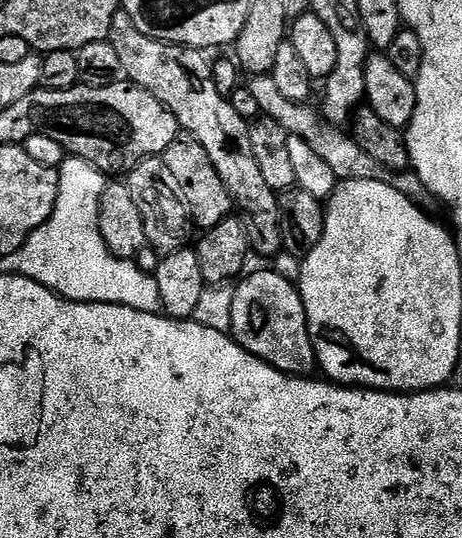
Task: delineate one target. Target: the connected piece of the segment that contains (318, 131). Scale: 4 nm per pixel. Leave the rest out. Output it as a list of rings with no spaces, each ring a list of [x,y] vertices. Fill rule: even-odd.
[[[252,75],[246,86],[249,93],[253,93],[253,98],[257,100],[260,112],[266,118],[277,121],[277,125],[281,125],[281,129],[285,129],[285,133],[289,133],[293,137],[301,137],[301,141],[312,146],[317,155],[324,158],[329,169],[333,169],[336,180],[373,181],[376,179],[387,183],[393,189],[397,189],[397,193],[409,197],[414,203],[427,205],[427,202],[433,199],[428,184],[423,181],[423,176],[415,174],[414,170],[411,169],[401,172],[390,171],[385,165],[373,161],[373,157],[369,157],[369,153],[365,153],[365,149],[361,149],[361,145],[357,145],[357,141],[350,134],[343,133],[342,126],[330,123],[323,115],[322,110],[315,108],[314,111],[310,102],[289,101],[289,97],[279,93],[277,85],[273,85],[271,75]]]

